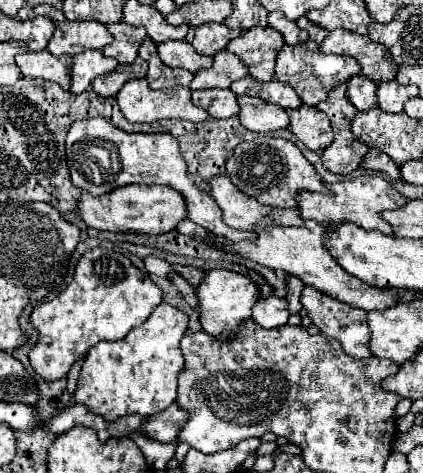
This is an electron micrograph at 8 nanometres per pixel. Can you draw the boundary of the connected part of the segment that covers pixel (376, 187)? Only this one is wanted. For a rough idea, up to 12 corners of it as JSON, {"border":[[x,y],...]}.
{"border":[[381,175],[299,191],[299,215],[353,221],[391,235],[379,217],[407,203]]}

